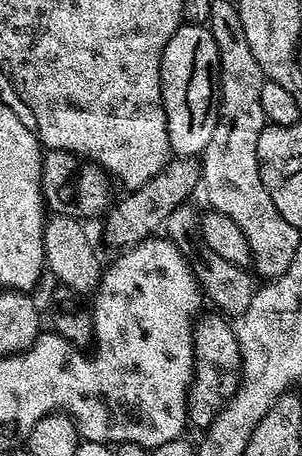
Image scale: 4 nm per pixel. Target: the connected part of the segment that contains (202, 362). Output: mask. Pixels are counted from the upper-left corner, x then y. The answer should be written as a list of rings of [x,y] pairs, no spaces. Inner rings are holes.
[[[220,313],[202,314],[193,329],[193,383],[189,386],[188,422],[208,429],[241,383],[241,354],[234,324]]]

